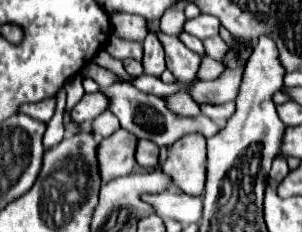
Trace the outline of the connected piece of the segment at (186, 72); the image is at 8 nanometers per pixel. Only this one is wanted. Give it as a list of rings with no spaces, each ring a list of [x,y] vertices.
[[[147,22],[147,30],[155,32],[157,38],[161,40],[161,44],[165,48],[165,56],[167,56],[167,68],[175,74],[175,78],[183,84],[195,80],[201,56],[195,54],[193,50],[189,50],[179,38],[161,32],[161,28],[155,26],[153,22]]]

